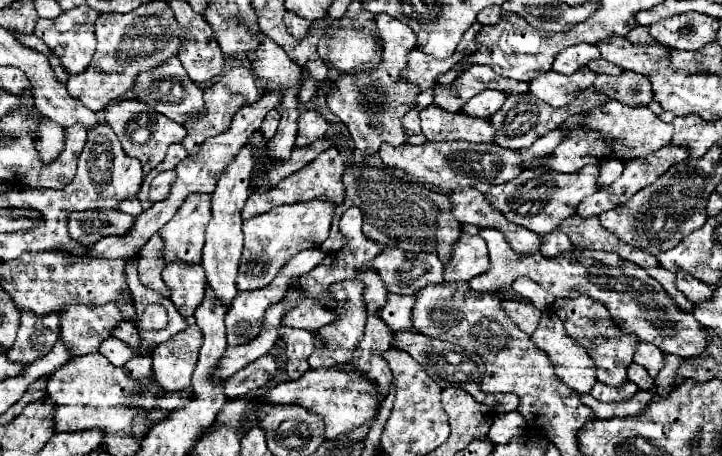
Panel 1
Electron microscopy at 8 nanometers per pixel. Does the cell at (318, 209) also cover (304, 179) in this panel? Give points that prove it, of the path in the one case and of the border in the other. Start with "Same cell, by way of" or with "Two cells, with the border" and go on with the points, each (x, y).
Two cells, with the border (242, 220), (250, 220), (282, 205), (308, 202), (317, 198), (329, 200), (329, 202), (336, 206)

